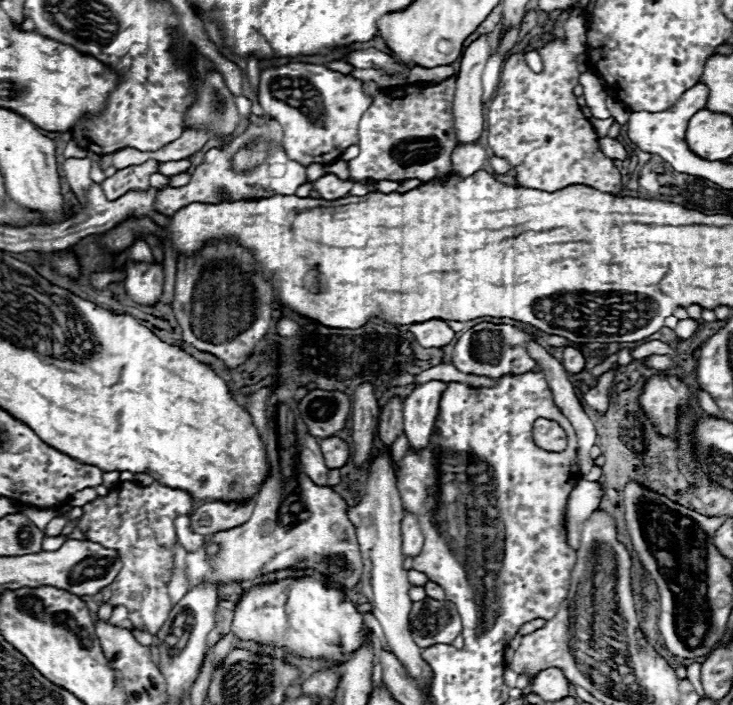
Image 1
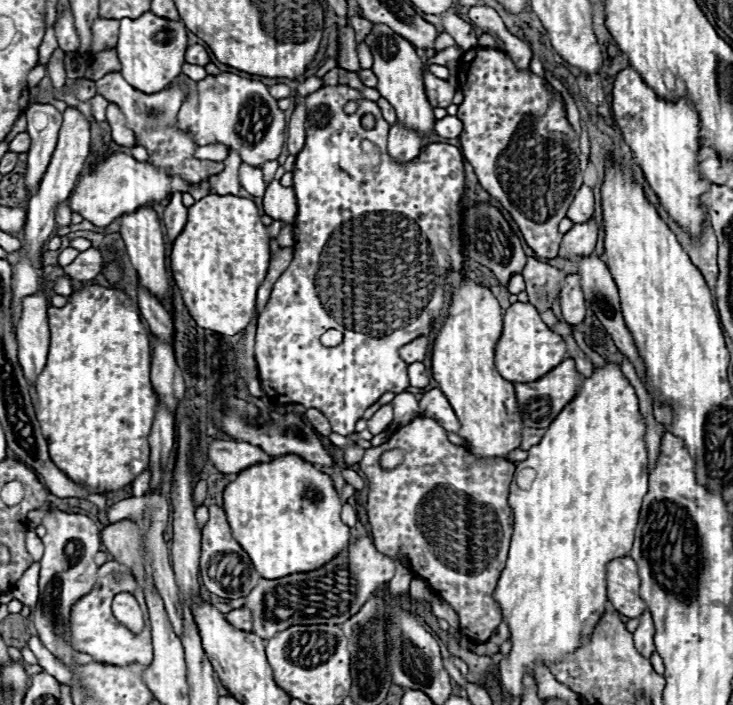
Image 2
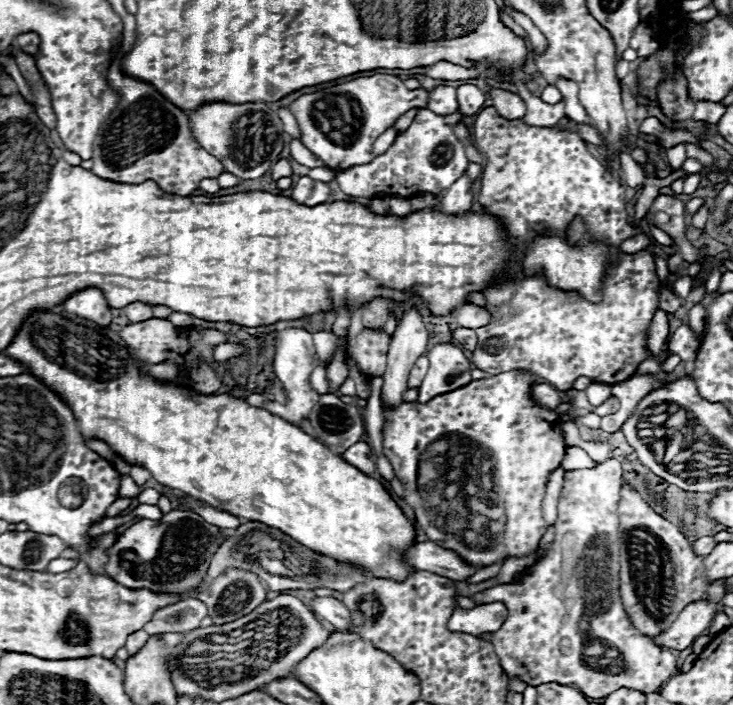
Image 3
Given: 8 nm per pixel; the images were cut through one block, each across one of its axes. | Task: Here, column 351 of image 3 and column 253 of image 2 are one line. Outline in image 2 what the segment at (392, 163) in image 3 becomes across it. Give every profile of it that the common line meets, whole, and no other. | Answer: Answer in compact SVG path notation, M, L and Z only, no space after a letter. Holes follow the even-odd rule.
M242 162L240 170L238 170L238 178L244 190L248 190L252 196L264 196L266 184L262 180L262 170L260 168L252 168L248 164Z

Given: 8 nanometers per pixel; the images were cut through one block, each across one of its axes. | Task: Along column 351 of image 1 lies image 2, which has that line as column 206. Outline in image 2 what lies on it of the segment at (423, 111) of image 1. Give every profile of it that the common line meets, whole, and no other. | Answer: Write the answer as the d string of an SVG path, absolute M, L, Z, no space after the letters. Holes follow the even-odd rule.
M120 72L106 74L102 80L96 82L96 86L98 86L98 94L102 94L108 102L116 104L126 114L128 128L134 130L134 134L138 136L136 144L140 144L140 146L144 146L148 150L150 160L152 160L154 166L168 168L168 174L182 176L188 182L206 180L208 176L214 176L214 174L222 172L224 169L224 162L194 158L194 152L196 152L198 146L194 144L194 140L188 134L174 128L176 114L178 114L178 110L182 106L182 100L186 96L186 92L182 88L174 86L174 88L168 88L168 90L162 90L162 92L156 92L156 94L144 94L140 90L134 90L122 78Z

